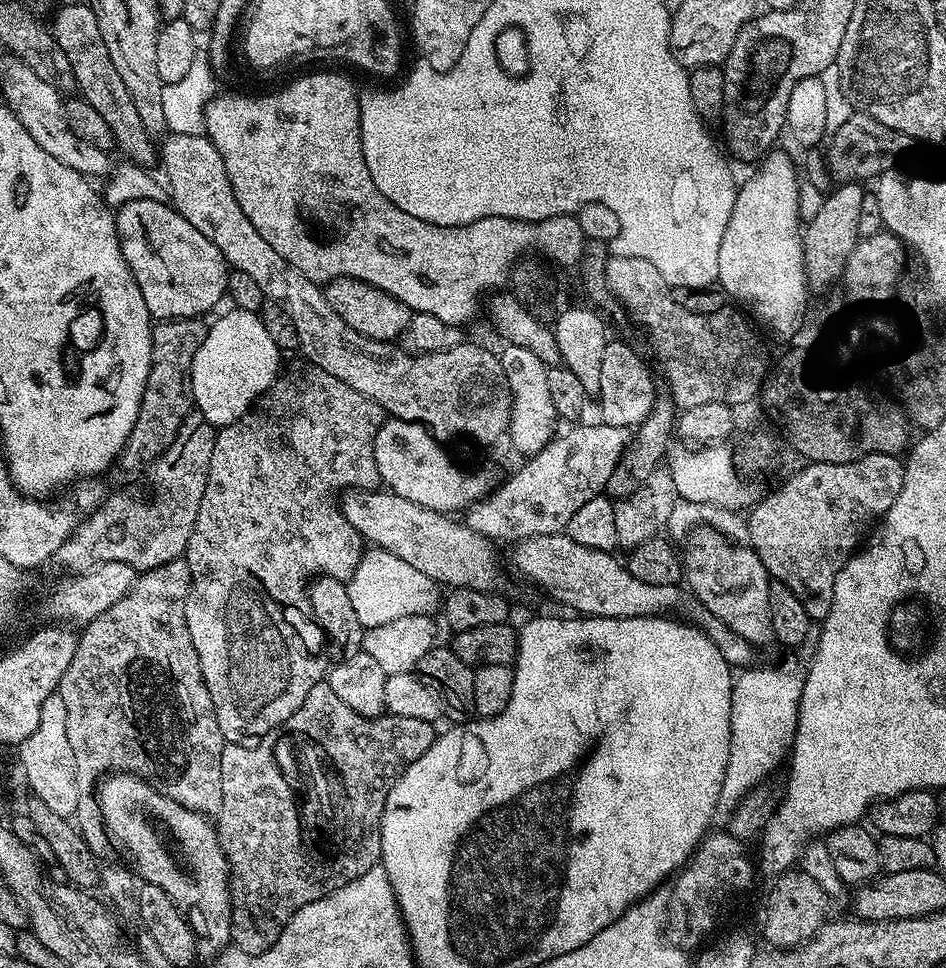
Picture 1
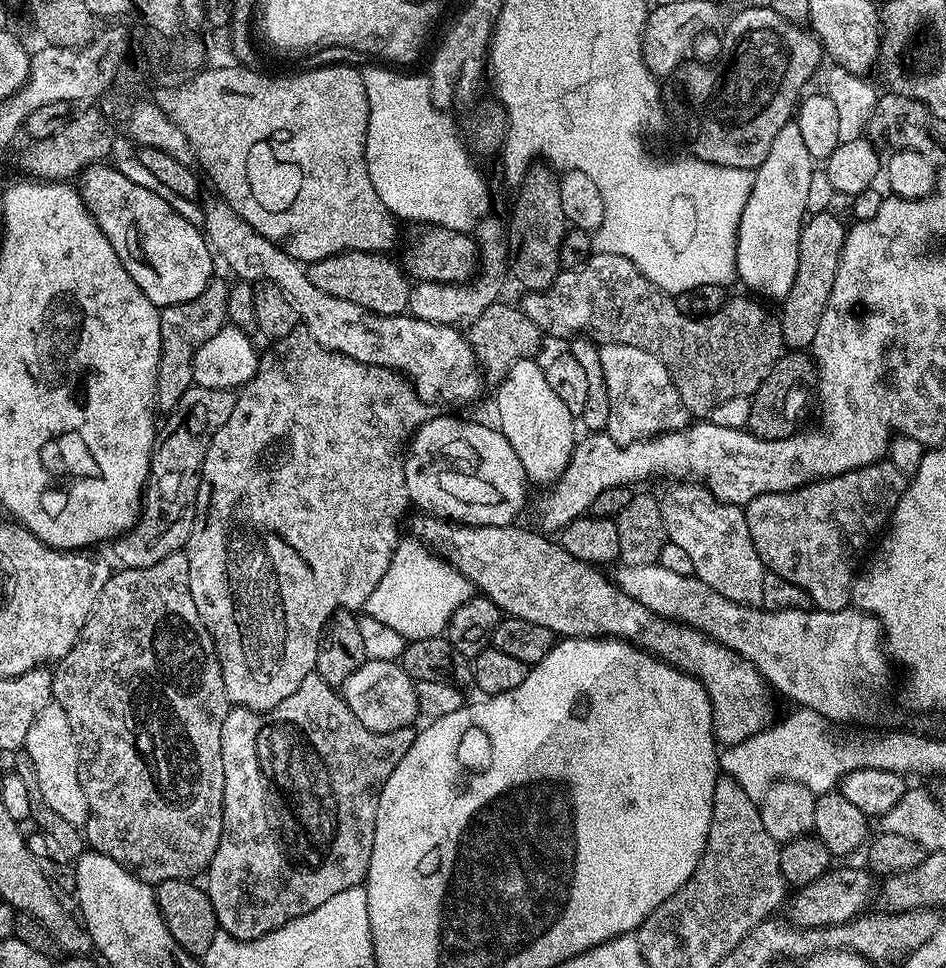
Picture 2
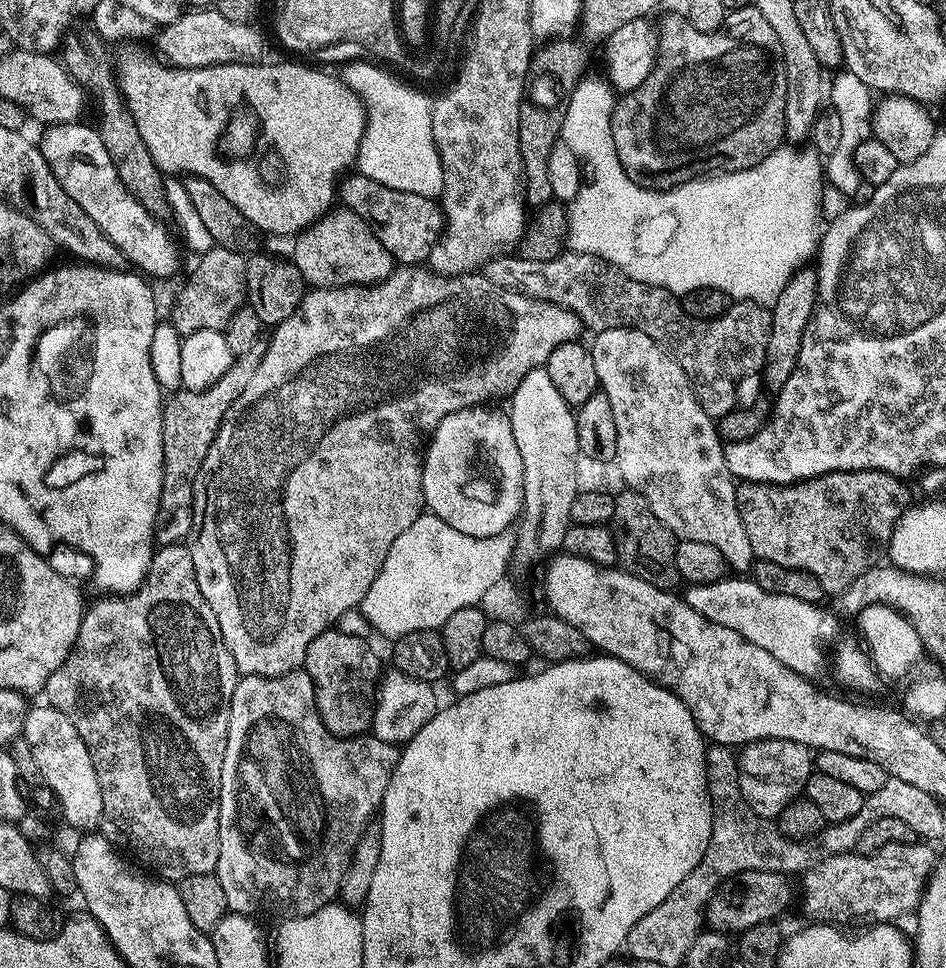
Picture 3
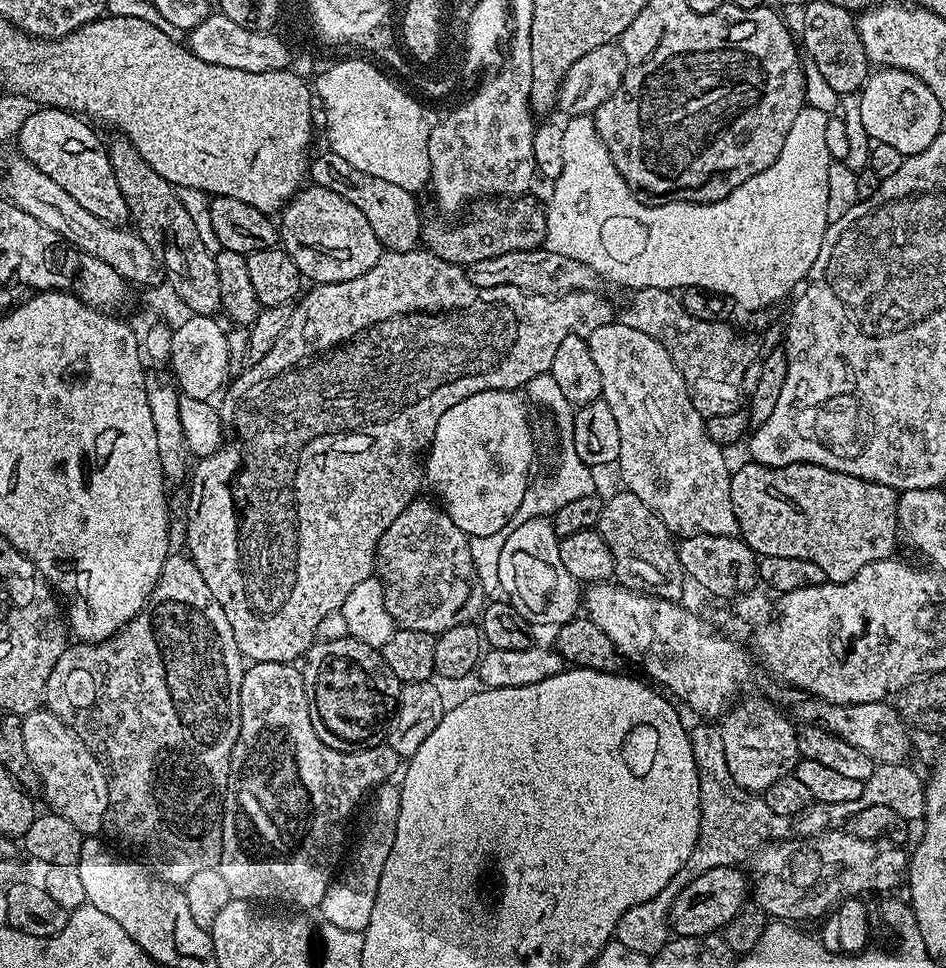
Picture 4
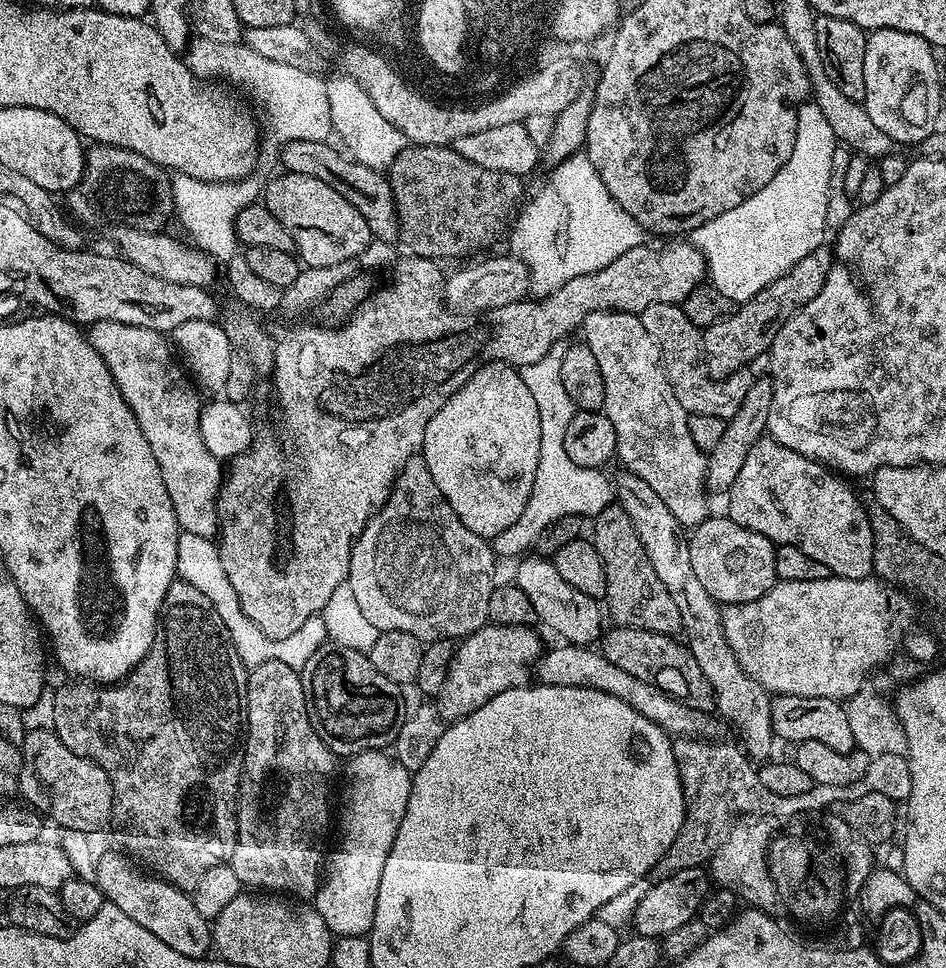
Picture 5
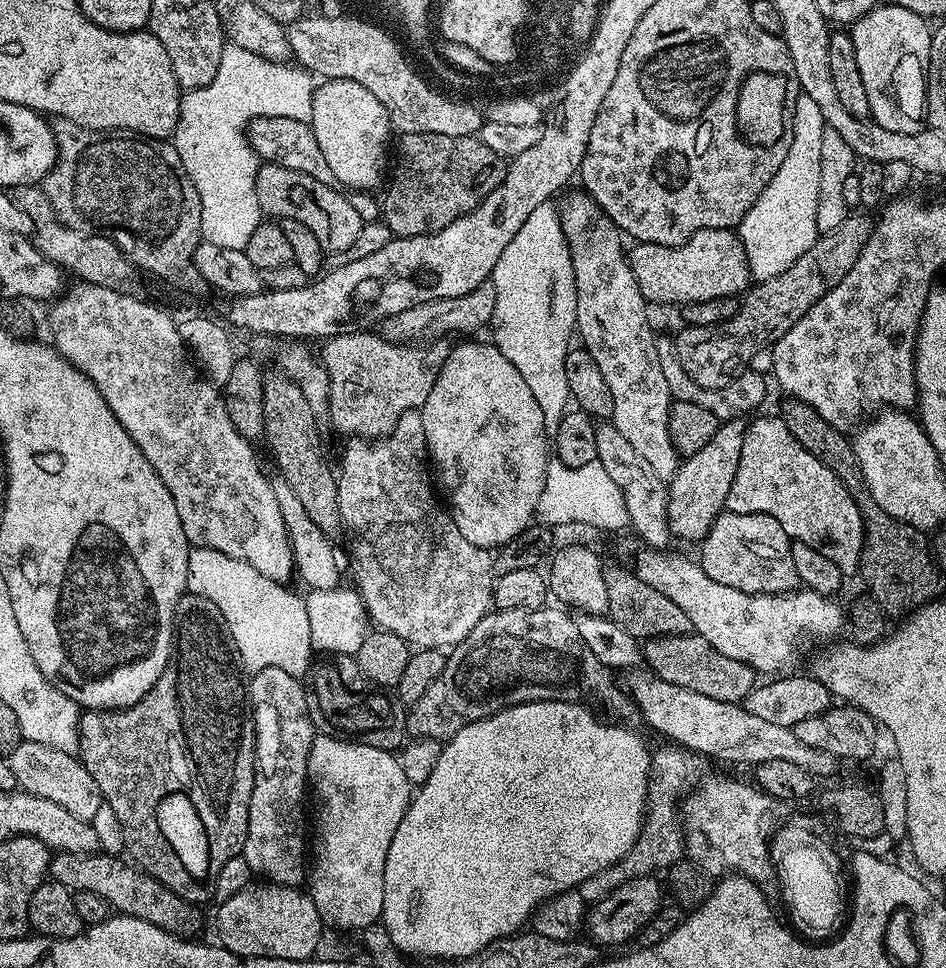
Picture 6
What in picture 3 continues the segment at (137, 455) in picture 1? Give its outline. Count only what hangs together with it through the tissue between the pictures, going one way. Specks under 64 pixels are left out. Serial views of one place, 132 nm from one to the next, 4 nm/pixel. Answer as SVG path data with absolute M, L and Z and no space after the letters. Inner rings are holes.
M214 246L197 260L199 261L190 278L179 290L170 312L170 320L180 331L181 337L194 334L194 330L224 329L233 314L247 299L245 272L248 263L243 253Z

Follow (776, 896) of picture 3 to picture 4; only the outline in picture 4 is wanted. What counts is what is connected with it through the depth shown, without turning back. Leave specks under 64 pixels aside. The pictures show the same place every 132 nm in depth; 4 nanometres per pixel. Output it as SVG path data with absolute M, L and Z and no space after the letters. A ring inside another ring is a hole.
M718 866L714 870L706 870L706 874L698 874L687 886L672 899L672 909L668 911L668 922L671 931L678 936L706 937L719 933L742 910L742 906L750 900L750 880L740 873L736 866Z

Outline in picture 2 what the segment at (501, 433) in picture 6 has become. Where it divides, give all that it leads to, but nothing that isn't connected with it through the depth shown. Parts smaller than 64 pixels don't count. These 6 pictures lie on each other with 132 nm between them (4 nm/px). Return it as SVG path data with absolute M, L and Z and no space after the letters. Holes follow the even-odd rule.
M433 415L412 437L404 458L409 501L454 524L506 526L524 508L530 481L499 427Z

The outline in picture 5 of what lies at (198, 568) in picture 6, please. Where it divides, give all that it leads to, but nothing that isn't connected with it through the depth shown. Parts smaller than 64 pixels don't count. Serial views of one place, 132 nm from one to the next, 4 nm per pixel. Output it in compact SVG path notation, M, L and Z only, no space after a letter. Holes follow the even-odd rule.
M181 532L178 538L176 574L179 579L194 586L194 590L202 590L202 594L206 594L206 598L210 598L214 610L218 610L218 618L222 618L222 622L230 634L238 658L249 669L257 668L262 662L286 662L286 666L303 670L306 662L310 662L310 654L325 647L326 641L329 639L321 615L311 616L306 622L302 622L302 626L298 626L298 630L294 630L294 634L290 634L286 638L275 640L262 634L262 630L258 630L258 626L254 626L254 622L250 622L250 618L246 618L246 614L238 602L238 594L234 594L234 586L230 586L230 578L226 578L226 570L222 570L219 547L207 536Z

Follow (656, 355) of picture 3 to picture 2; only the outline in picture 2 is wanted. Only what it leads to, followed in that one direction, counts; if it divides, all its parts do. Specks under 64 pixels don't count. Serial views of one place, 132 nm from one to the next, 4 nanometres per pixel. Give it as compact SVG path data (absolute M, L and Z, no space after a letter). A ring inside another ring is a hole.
M605 344L600 348L600 357L602 358L602 374L606 378L606 394L610 394L610 418L608 419L606 435L609 436L615 444L633 444L639 440L649 440L651 436L660 436L663 432L677 432L679 428L688 427L690 423L688 408L682 402L682 398L678 398L678 390L670 378L668 368L658 358L654 358L654 354L650 354L638 346L630 346L629 344ZM672 482L669 485L669 488L658 496L662 522L666 526L669 541L674 546L682 546L682 550L686 550L695 576L706 582L710 590L718 590L722 598L730 598L730 602L749 606L762 605L762 578L766 569L762 558L758 558L758 550L754 550L743 507L738 504L723 504L699 482Z

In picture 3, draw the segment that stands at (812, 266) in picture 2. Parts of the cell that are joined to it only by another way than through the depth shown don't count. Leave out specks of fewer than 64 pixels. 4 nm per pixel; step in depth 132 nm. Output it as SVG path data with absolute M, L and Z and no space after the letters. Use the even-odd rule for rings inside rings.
M812 266L799 268L786 282L786 287L782 289L782 294L778 294L778 302L770 306L772 314L772 325L770 326L770 342L766 342L766 358L762 369L763 387L771 393L779 392L782 386L786 386L786 378L794 374L798 362L798 350L802 350L802 338L808 335L808 327L812 324L812 318L816 314L816 299L818 298L818 278L816 269Z

